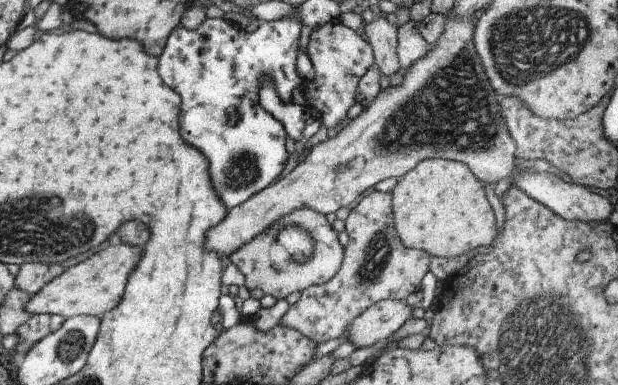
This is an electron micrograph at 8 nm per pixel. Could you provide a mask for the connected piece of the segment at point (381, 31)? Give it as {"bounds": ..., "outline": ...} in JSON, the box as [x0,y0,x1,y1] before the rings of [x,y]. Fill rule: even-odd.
{"bounds":[362,16,400,77],"outline":[[[378,16],[370,23],[364,22],[362,28],[368,37],[367,42],[372,46],[374,64],[380,73],[389,77],[390,74],[400,71],[396,41],[398,27]]]}

